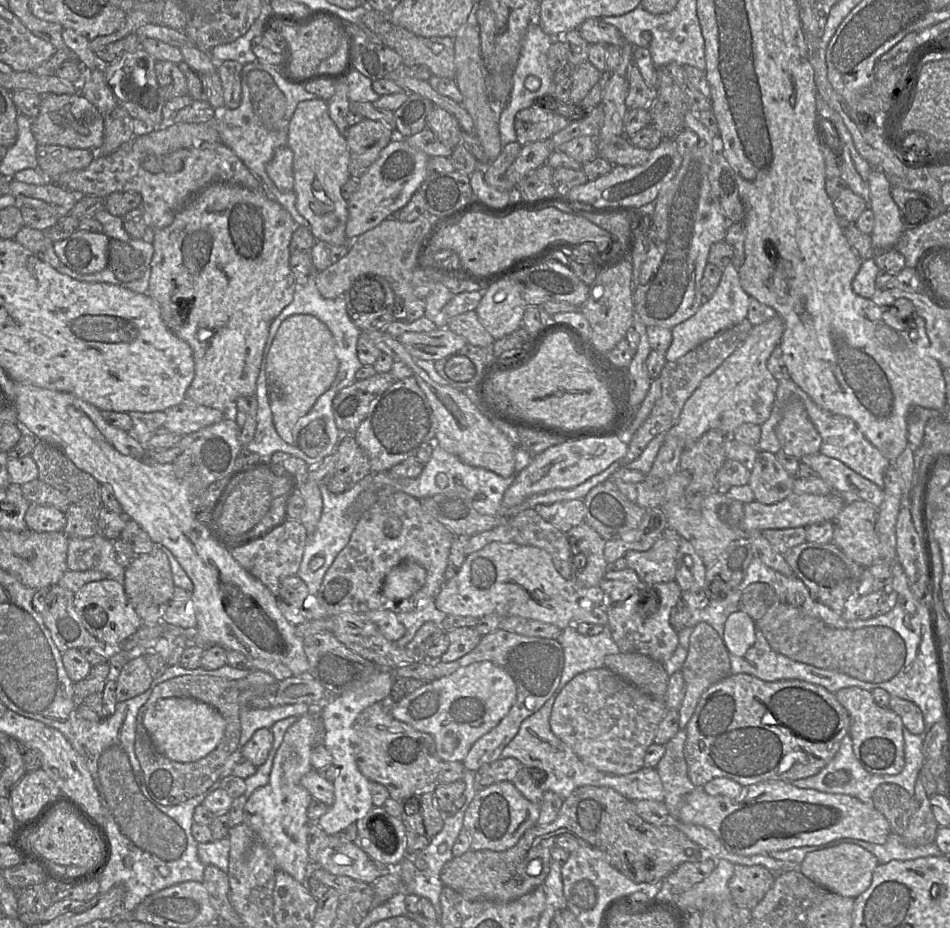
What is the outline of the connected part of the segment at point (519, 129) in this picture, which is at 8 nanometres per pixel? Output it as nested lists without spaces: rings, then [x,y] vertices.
[[[535,103],[516,114],[514,127],[517,142],[521,146],[549,140],[554,134],[555,115]]]

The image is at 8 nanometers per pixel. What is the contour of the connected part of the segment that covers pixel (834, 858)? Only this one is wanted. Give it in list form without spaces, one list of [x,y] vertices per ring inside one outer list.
[[[844,843],[808,853],[800,864],[800,872],[818,886],[845,897],[856,898],[869,888],[878,865],[878,859],[871,852],[858,845]]]

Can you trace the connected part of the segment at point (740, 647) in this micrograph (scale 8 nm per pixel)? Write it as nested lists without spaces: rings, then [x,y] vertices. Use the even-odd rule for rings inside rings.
[[[735,612],[728,616],[722,637],[728,652],[734,656],[743,656],[755,642],[755,625],[744,612]]]

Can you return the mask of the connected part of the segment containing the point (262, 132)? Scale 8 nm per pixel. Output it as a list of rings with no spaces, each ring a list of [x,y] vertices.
[[[241,73],[242,101],[237,109],[224,108],[212,123],[217,129],[221,142],[229,147],[263,185],[263,192],[272,200],[278,202],[292,216],[297,225],[304,226],[305,218],[296,208],[296,194],[294,191],[281,192],[267,174],[266,166],[278,148],[288,146],[288,131],[269,130],[260,124],[254,114],[250,102],[250,89],[245,80],[245,73]]]

